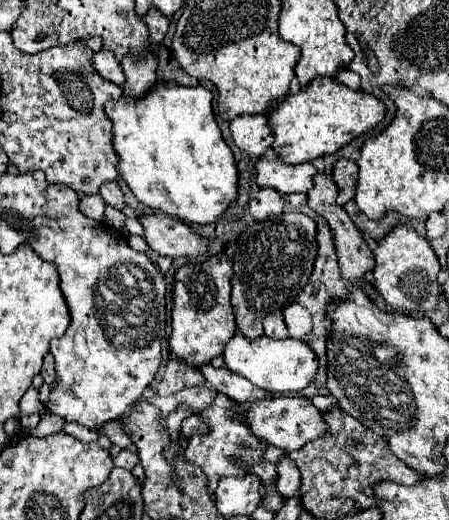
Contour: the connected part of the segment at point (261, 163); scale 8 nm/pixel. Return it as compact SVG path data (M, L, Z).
M267 150L255 164L257 176L255 184L259 188L271 188L279 194L287 196L293 192L307 192L313 186L313 176L317 174L317 168L307 164L283 164L275 156L273 150Z

